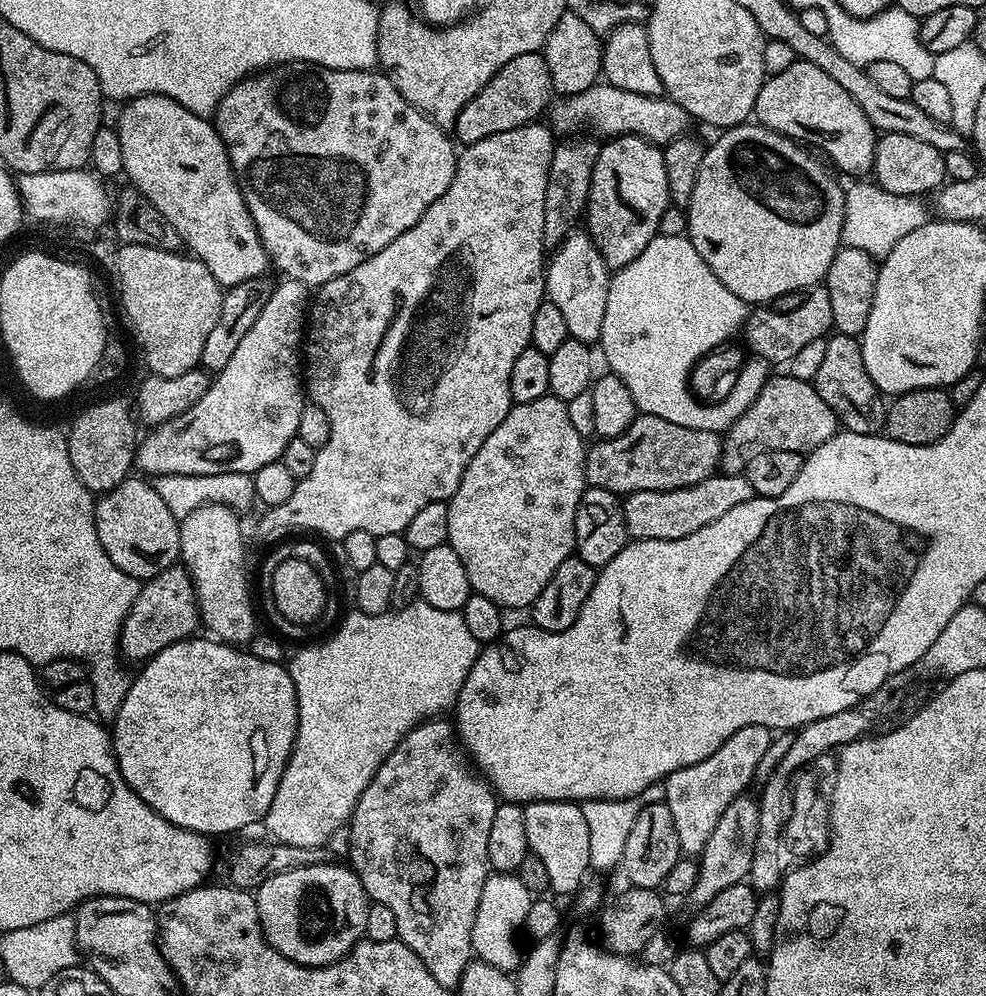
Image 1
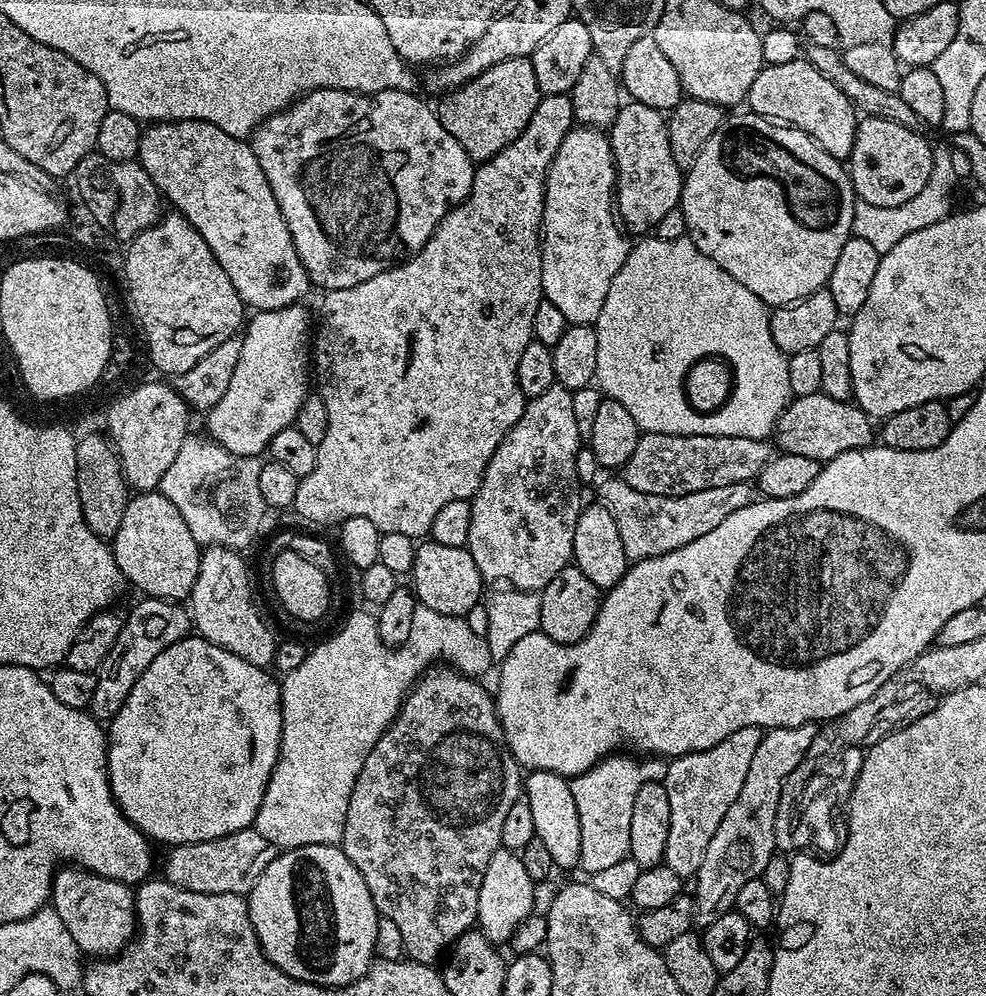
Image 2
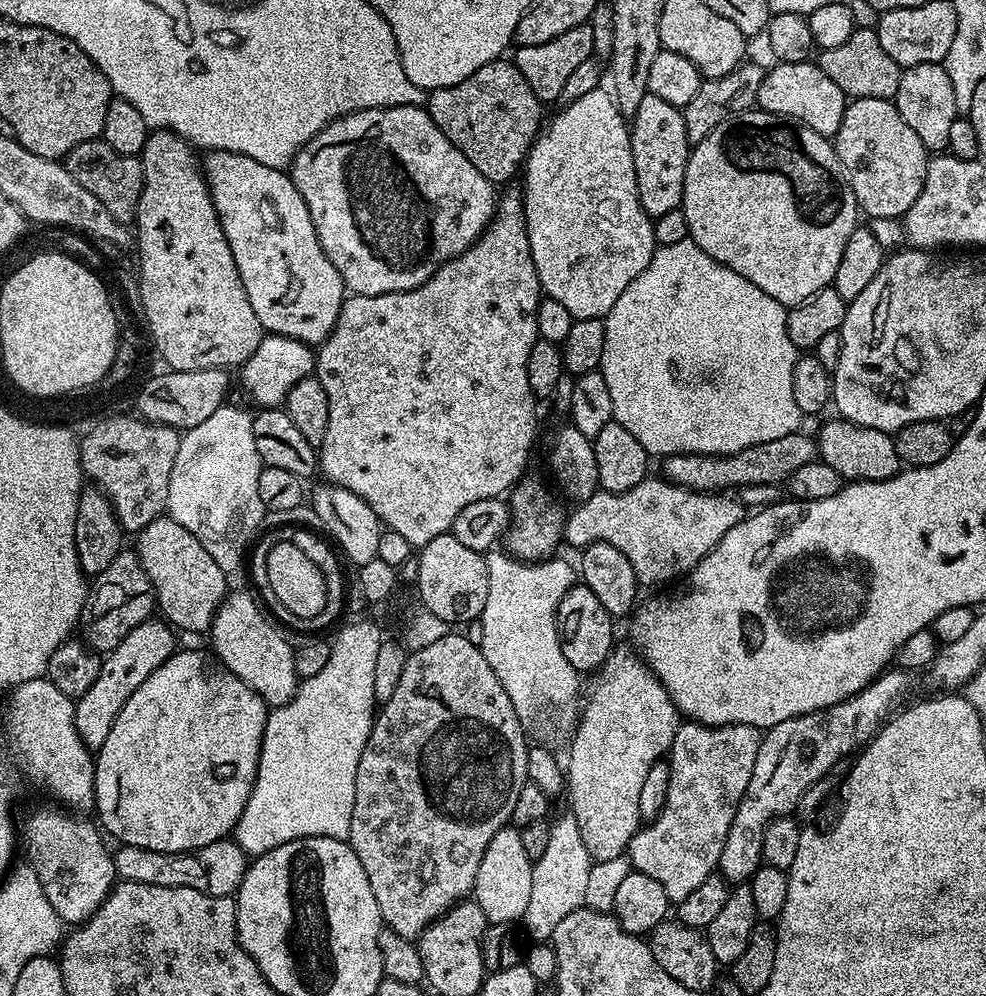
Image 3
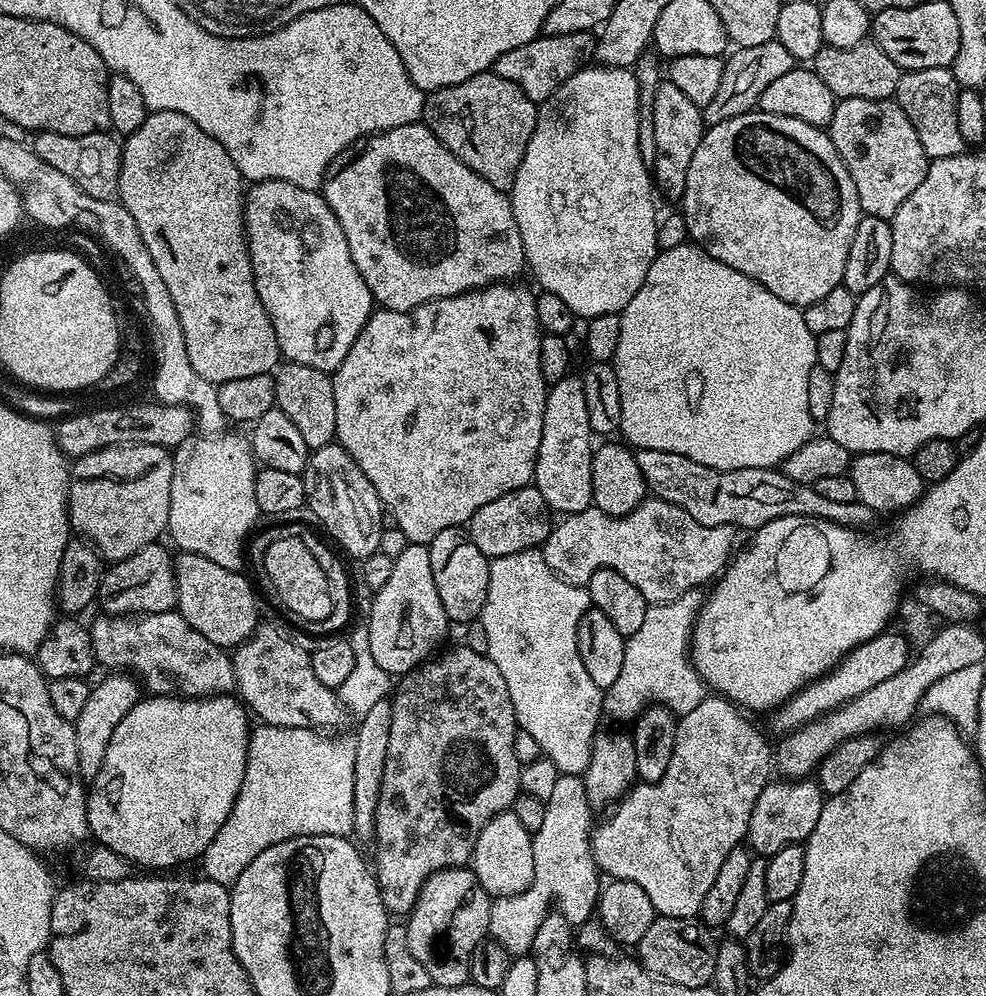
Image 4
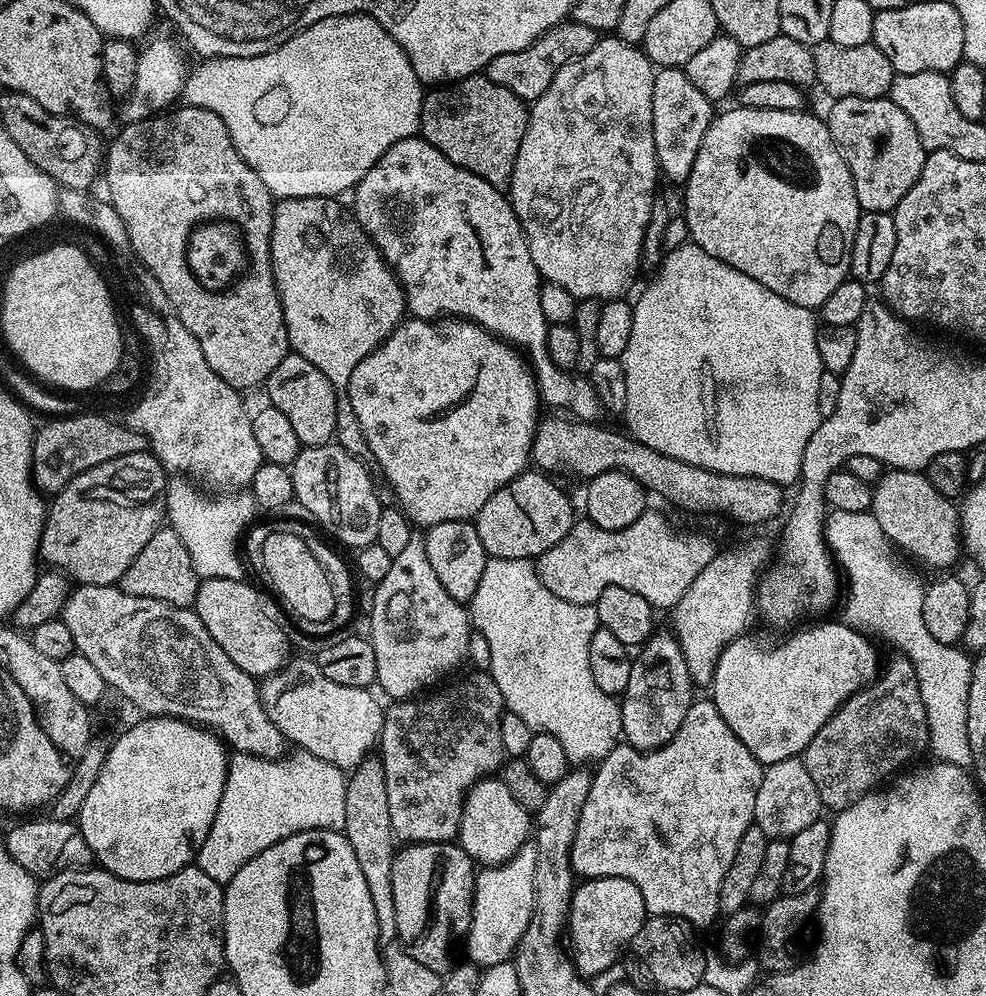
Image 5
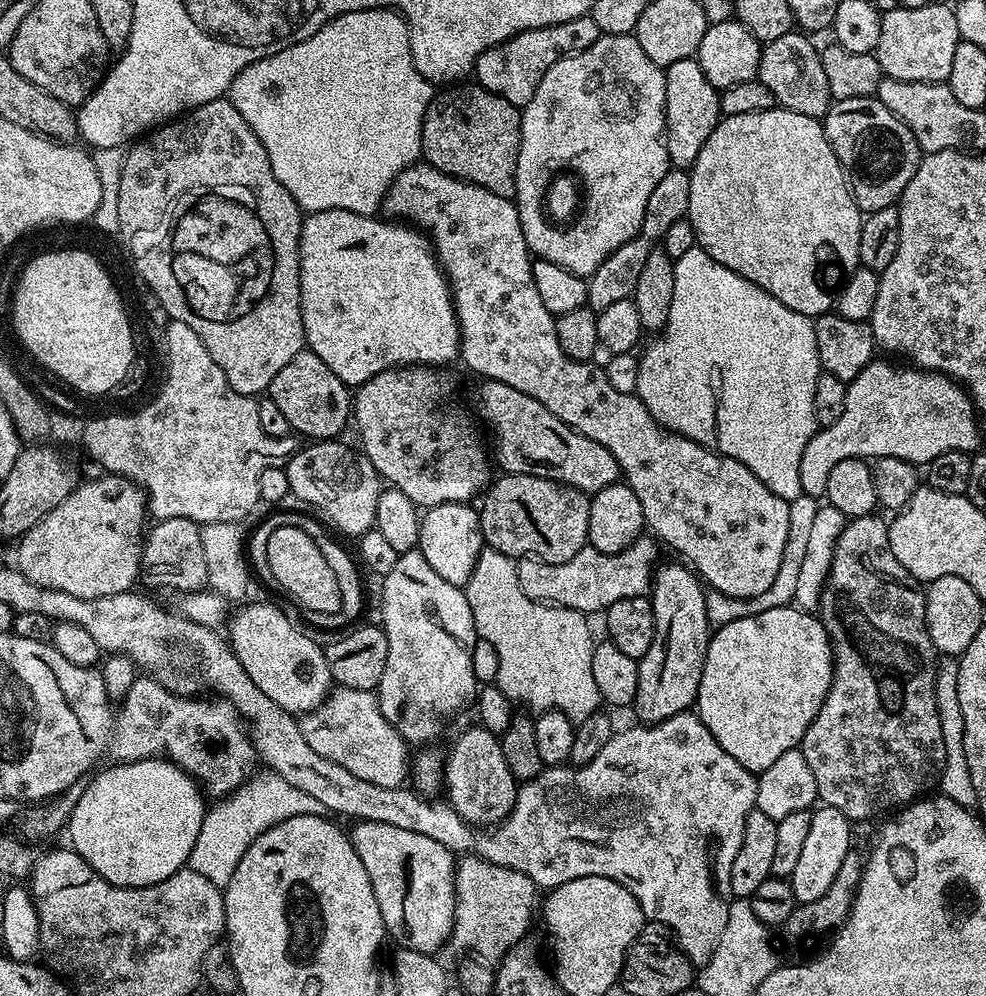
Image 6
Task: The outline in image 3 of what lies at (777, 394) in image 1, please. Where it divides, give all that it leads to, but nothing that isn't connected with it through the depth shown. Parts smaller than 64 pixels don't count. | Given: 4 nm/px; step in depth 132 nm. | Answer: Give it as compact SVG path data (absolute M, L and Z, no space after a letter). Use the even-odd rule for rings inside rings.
M835 418L828 420L820 428L818 435L818 456L825 460L845 482L858 480L889 480L901 471L902 461L895 449L895 442L889 433L878 426L867 428L856 420Z

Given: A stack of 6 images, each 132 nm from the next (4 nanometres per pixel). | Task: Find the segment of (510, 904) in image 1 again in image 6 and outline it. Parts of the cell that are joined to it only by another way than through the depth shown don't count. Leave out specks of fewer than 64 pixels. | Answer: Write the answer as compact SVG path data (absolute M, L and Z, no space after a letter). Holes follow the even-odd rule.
M473 726L468 728L452 744L452 749L446 752L444 761L444 783L443 787L448 788L447 803L460 815L467 824L473 826L495 826L505 820L516 801L516 790L518 781L506 766L506 758L502 758L502 746L493 732L487 732L485 728Z

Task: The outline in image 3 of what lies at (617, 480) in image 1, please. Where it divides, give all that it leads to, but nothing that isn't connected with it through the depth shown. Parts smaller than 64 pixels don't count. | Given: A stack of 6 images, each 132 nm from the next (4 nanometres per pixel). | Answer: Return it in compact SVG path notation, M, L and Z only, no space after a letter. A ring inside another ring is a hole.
M801 430L794 434L786 434L786 438L774 438L774 442L762 442L758 446L750 446L741 452L729 456L699 456L698 454L674 454L663 457L663 479L671 484L688 488L692 492L710 492L717 490L741 490L746 487L763 484L783 485L794 474L806 466L808 462L818 459L818 444Z

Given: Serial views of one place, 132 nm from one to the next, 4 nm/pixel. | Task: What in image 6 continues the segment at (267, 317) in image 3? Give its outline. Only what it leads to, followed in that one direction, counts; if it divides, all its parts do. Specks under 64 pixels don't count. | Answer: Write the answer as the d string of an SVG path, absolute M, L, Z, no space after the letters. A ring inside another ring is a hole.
M322 210L309 212L303 217L300 226L300 301L302 302L302 326L307 351L318 354L334 374L342 378L349 386L365 384L370 378L382 374L388 368L401 366L448 366L460 355L460 323L456 321L456 305L452 299L452 290L445 276L432 241L415 226L404 222L393 222L388 218L377 218L375 215L363 216L350 210Z

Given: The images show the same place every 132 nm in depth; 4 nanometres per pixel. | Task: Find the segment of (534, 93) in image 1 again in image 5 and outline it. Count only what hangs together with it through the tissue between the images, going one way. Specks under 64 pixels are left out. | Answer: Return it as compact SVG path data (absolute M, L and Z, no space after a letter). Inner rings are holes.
M487 74L467 76L461 80L453 80L451 84L436 86L424 97L424 105L420 111L419 135L430 146L434 146L454 166L462 166L478 178L490 182L501 190L511 189L514 162L518 158L518 146L522 146L522 138L528 129L529 105L518 94L506 90L506 86L498 86L498 82L490 82Z

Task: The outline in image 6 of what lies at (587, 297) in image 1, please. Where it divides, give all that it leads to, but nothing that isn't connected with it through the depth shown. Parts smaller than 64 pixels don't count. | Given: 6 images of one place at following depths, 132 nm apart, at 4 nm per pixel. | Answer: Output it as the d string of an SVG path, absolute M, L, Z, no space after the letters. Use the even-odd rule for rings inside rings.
M601 34L594 46L563 56L546 70L546 74L542 74L534 98L522 108L514 197L522 234L533 257L554 262L554 266L562 266L562 270L570 270L570 274L587 278L606 262L606 258L610 258L612 251L635 239L643 225L647 199L670 169L664 141L665 106L664 69L642 54L642 46L638 46L632 34ZM560 164L580 168L580 172L584 172L584 184L588 184L588 212L572 232L552 232L552 228L547 228L544 220L540 220L540 188L544 188L544 180L548 180L548 172L560 168Z

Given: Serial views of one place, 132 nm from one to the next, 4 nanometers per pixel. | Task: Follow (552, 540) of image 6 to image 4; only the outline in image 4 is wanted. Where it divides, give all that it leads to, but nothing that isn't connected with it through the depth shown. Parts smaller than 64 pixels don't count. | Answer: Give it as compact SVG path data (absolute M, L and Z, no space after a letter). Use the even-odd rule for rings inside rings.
M535 486L510 490L510 494L502 494L502 498L494 498L494 502L486 502L482 510L473 514L466 525L466 532L482 550L486 557L518 554L527 548L539 549L553 530L554 512Z

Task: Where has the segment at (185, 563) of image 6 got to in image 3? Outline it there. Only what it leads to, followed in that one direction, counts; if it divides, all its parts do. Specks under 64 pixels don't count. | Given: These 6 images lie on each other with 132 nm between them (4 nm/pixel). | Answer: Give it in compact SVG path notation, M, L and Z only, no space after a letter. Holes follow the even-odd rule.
M125 550L91 581L78 632L83 643L93 652L107 654L118 646L118 642L122 642L122 638L126 638L126 634L130 634L130 630L134 630L134 626L149 619L156 611L156 595L146 570L140 565L139 556L135 551Z

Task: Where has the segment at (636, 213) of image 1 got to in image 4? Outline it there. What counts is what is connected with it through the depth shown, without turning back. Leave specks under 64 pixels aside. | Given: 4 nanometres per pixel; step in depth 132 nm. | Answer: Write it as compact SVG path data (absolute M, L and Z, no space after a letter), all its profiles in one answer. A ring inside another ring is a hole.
M661 82L654 90L653 120L657 158L654 159L650 171L655 191L659 195L661 192L668 200L683 201L686 190L686 170L690 170L694 150L698 150L706 131L703 111L697 104L690 102L690 98L686 98L686 94L678 90L678 86Z

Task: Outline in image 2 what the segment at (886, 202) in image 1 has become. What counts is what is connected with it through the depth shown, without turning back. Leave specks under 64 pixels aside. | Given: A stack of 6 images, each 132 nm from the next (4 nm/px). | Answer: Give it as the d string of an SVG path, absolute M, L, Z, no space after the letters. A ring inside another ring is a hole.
M946 146L935 153L932 162L932 173L922 186L922 194L914 194L910 202L902 202L902 206L870 206L870 202L857 199L854 206L854 222L852 235L862 238L868 245L874 246L882 254L894 250L902 238L923 230L926 226L934 226L934 222L942 222L953 211L952 195L956 192L958 177L954 174L954 165L950 163L950 154L953 149Z

